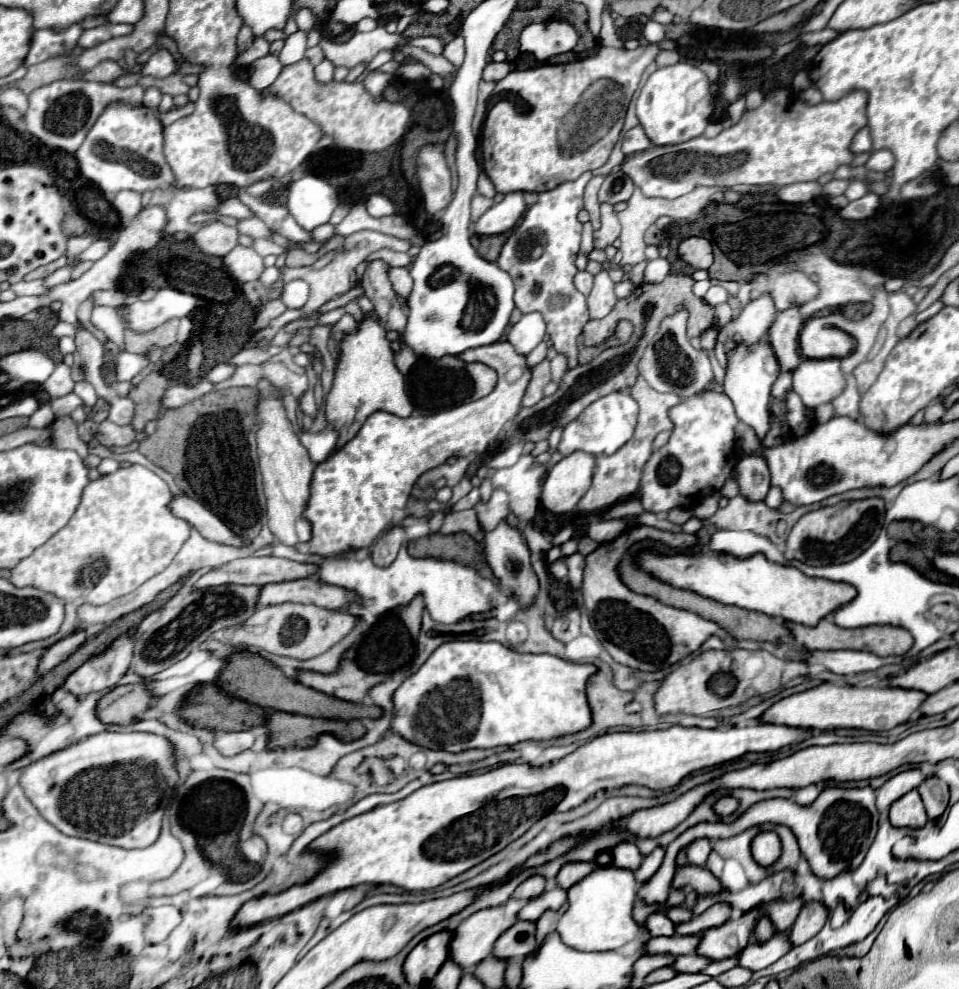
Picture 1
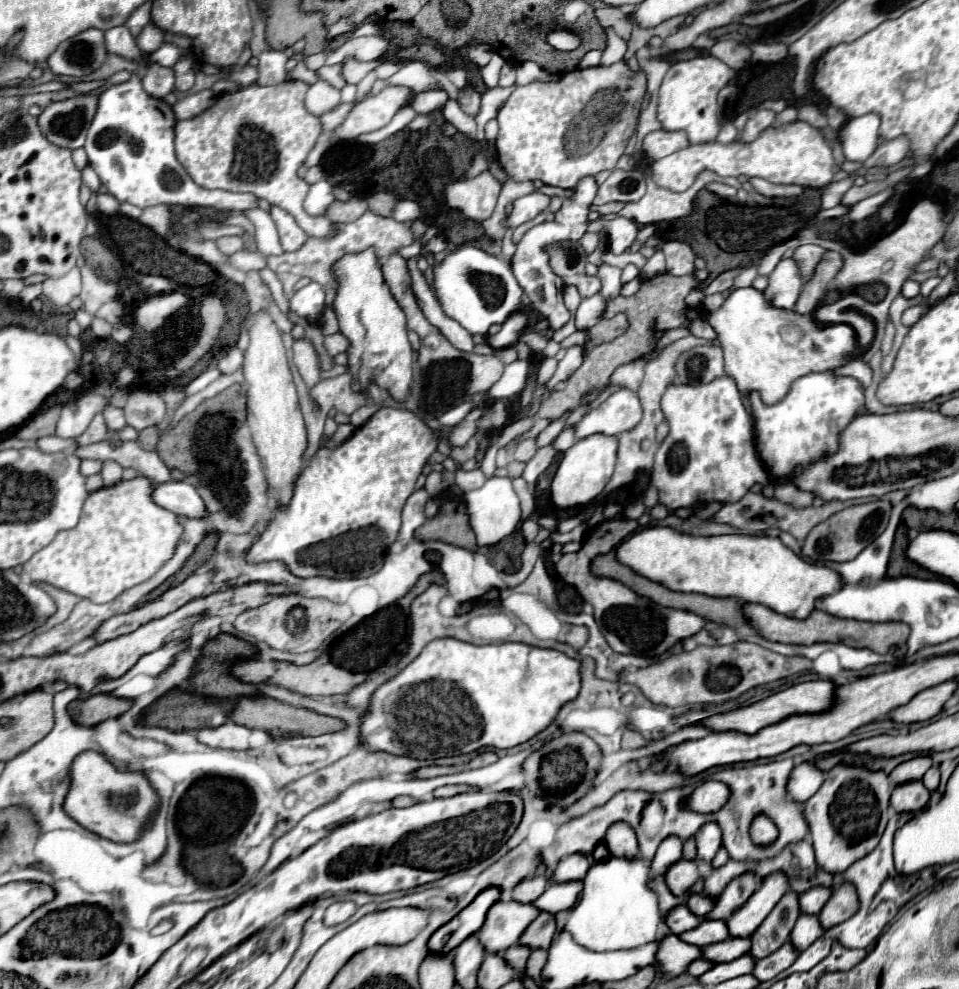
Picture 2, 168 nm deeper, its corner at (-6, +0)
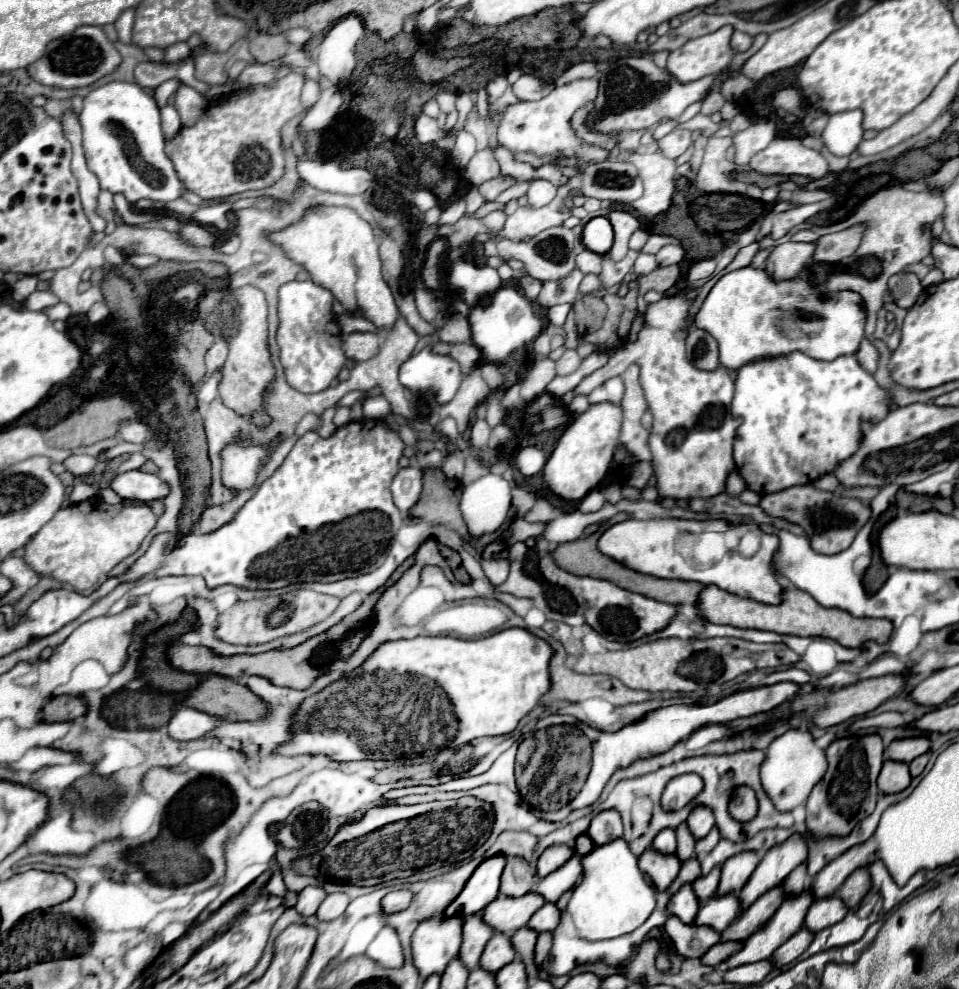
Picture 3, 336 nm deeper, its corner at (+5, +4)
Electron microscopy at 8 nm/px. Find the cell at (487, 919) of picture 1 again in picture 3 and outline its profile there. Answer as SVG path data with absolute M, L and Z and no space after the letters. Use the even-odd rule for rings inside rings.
M528 892L520 898L508 898L504 894L498 894L498 898L484 908L482 916L486 924L490 924L494 930L510 936L522 926L526 926L532 914L540 910L544 904L544 896L536 892Z

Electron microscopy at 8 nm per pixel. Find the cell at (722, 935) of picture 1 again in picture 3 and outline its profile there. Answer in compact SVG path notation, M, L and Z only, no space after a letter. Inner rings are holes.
M792 834L782 844L772 846L766 852L766 856L760 860L756 870L752 872L746 886L738 894L742 908L748 908L764 892L768 892L770 888L784 882L784 878L796 866L800 866L806 860L806 856L808 856L808 844L802 834Z

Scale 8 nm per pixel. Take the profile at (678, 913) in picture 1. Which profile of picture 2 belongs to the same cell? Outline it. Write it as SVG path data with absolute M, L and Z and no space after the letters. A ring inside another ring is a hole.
M691 894L691 896L687 898L687 908L689 908L695 916L703 918L703 916L713 908L713 900L711 900L709 896L705 896L705 894Z

